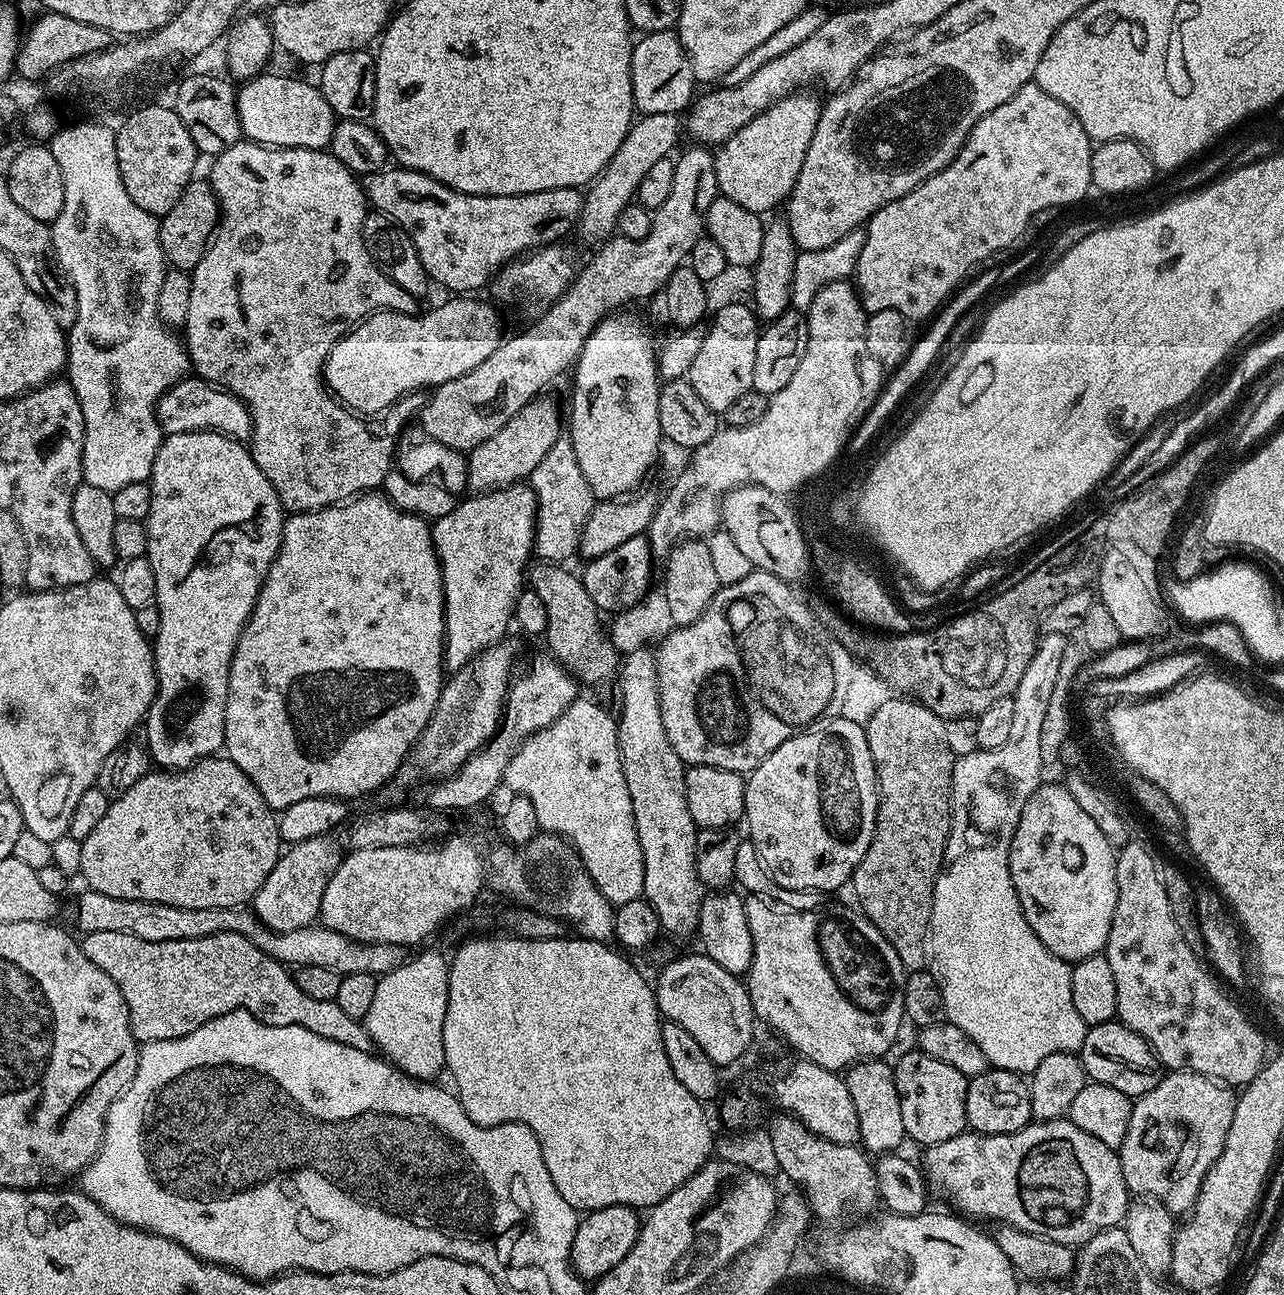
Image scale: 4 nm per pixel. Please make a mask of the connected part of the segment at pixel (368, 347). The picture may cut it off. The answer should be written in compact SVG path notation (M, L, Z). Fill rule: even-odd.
M448 299L452 300L421 316L404 310L381 310L349 328L324 363L325 381L337 401L356 414L380 414L402 396L424 390L420 388L435 390L486 362L502 339L497 309L487 299Z

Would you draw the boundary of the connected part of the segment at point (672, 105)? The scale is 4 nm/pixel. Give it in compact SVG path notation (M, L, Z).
M675 31L645 32L633 43L630 82L635 111L645 116L671 112L680 114L693 103L692 67Z

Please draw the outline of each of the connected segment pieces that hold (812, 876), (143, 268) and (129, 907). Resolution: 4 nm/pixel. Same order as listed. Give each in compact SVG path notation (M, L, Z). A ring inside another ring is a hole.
M814 726L800 732L797 736L791 736L778 750L774 750L753 772L747 773L744 786L744 818L743 823L748 824L747 839L758 850L762 862L767 866L768 873L778 882L778 886L786 886L790 890L799 892L832 892L849 883L874 834L864 834L866 838L842 838L838 842L838 834L828 834L828 820L834 818L834 806L838 800L844 798L846 788L834 786L828 770L816 768L816 746L818 738L814 736ZM828 858L834 860L834 866L826 866Z
M72 124L69 128L61 127L56 135L51 137L50 147L54 158L57 159L58 166L61 167L62 186L65 188L65 201L62 202L62 210L56 220L50 224L52 249L61 272L74 286L74 294L78 298L78 318L66 336L68 341L66 379L72 385L74 394L82 406L82 418L84 419L83 483L98 486L98 490L113 493L122 490L122 486L130 486L130 482L145 482L151 477L154 458L158 454L162 439L162 433L156 421L156 403L167 388L172 388L179 380L183 380L189 375L188 349L173 329L169 328L167 324L161 324L160 315L156 312L158 290L162 286L166 271L164 251L160 245L160 220L146 214L146 210L142 210L142 206L137 206L134 203L134 198L130 198L130 194L126 194L126 186L122 186L122 174L118 170L118 154L116 153L116 128L112 126L107 128L104 124Z
M91 890L76 900L76 924L81 933L125 932L134 934L146 942L178 942L190 938L206 938L219 932L242 934L254 942L254 946L270 954L285 966L326 966L339 976L346 974L370 974L374 977L386 975L390 970L402 966L406 959L406 948L402 944L360 944L334 930L323 926L309 926L298 930L275 932L256 917L247 907L207 908L186 910L182 906L166 906L158 902L142 902L134 898L110 898L110 894L98 894Z

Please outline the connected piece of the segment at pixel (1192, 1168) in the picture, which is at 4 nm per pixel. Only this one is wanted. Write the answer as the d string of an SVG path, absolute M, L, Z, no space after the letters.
M1173 1071L1160 1079L1155 1090L1139 1097L1133 1103L1130 1126L1118 1149L1129 1193L1144 1192L1140 1194L1147 1194L1155 1203L1163 1204L1173 1214L1191 1212L1196 1205L1204 1175L1212 1169L1226 1146L1226 1134L1230 1134L1230 1122L1234 1122L1236 1097L1237 1093L1231 1087L1209 1076L1200 1076L1197 1072Z

